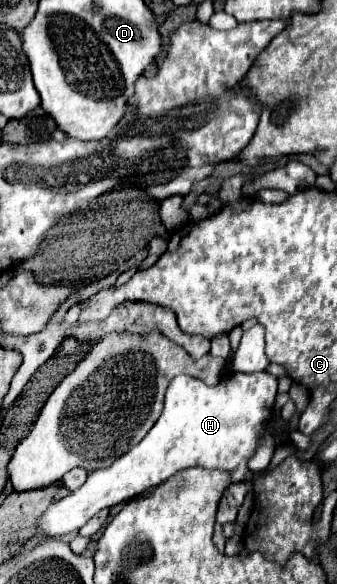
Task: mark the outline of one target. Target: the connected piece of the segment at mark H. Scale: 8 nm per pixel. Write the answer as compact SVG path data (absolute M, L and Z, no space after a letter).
M268 372L232 374L216 386L208 386L188 374L176 376L166 390L164 410L144 440L110 466L90 472L88 480L72 494L54 500L36 520L32 538L56 538L74 530L78 532L102 508L138 496L142 490L158 486L190 466L222 468L232 472L232 482L242 482L248 472L246 462L266 428L277 393L278 378Z

